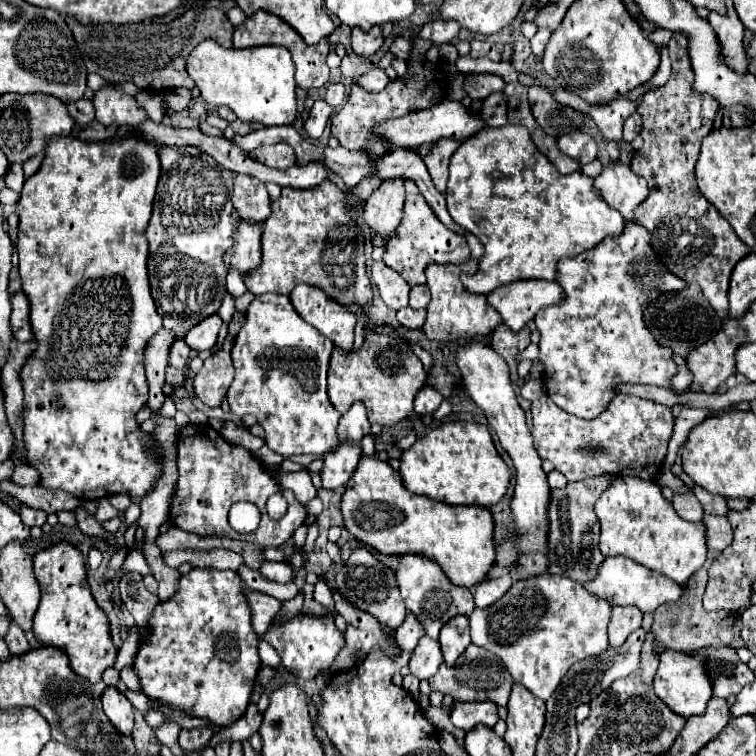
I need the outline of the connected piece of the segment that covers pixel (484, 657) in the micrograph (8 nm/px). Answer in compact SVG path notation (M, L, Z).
M471 644L453 666L441 664L439 672L429 680L433 692L451 696L455 702L485 702L485 700L489 700L489 702L495 702L497 706L507 704L509 692L511 692L511 682L513 682L513 678L505 670L503 662L495 654L491 654L485 648L479 648L475 644Z

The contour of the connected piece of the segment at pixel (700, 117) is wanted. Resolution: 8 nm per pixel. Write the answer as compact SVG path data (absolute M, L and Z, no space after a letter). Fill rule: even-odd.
M673 34L669 46L667 46L673 62L673 72L671 78L665 86L647 92L637 108L641 120L643 120L643 146L633 154L631 160L631 170L637 176L643 176L649 184L649 196L639 204L635 210L635 224L643 224L651 232L651 248L653 252L661 258L661 262L667 266L667 270L675 276L679 276L687 284L699 284L703 290L703 296L707 296L709 304L719 312L721 320L727 320L729 316L729 278L735 268L735 264L749 254L749 248L735 236L727 220L723 220L717 212L715 206L711 206L699 192L695 184L695 164L699 158L699 148L701 140L711 132L715 112L719 110L719 102L707 94L697 94L693 92L693 70L687 54L687 38L683 34Z

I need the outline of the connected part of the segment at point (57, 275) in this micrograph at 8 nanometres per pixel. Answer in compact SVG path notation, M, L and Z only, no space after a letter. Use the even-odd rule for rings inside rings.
M55 136L55 140L49 140L47 142L47 148L45 148L45 158L41 162L41 168L25 180L23 184L23 190L21 190L21 198L17 202L17 214L19 214L19 240L17 240L17 250L19 250L19 274L21 274L21 282L23 282L23 292L25 296L29 298L31 302L31 326L33 326L33 334L35 334L35 340L37 340L37 350L29 356L27 364L23 366L21 370L21 384L23 384L23 392L25 392L25 410L23 410L23 446L25 446L25 464L37 468L39 472L39 484L43 488L49 488L49 490L65 490L73 496L77 496L79 500L95 500L95 498L107 498L111 494L119 494L119 492L125 492L129 494L129 498L139 504L139 500L143 500L143 496L147 496L147 492L151 492L151 488L155 488L155 480L159 480L159 460L155 460L155 444L151 444L151 434L143 432L139 422L135 420L135 414L141 410L141 406L145 406L147 402L147 392L149 392L149 386L147 386L147 376L145 376L145 366L143 366L143 350L147 346L147 342L155 336L155 332L159 332L163 326L161 326L161 316L157 314L155 310L155 302L151 298L151 289L149 283L149 274L147 274L147 256L149 256L149 248L147 248L147 236L143 236L147 224L149 224L149 218L151 218L151 208L153 208L153 198L155 198L155 192L157 192L157 182L159 182L159 176L161 176L161 164L159 164L159 154L157 154L157 146L161 144L155 144L153 140L139 140L139 136L123 136L123 140L105 140L105 142L85 142L77 136Z

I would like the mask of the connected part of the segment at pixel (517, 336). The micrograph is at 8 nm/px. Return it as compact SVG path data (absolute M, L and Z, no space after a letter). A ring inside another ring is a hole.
M501 324L501 326L497 326L497 330L491 336L491 348L495 352L499 352L499 356L503 356L503 360L507 362L513 382L517 380L517 360L515 360L515 356L529 346L529 342L531 342L529 334L531 332L529 332L527 326L521 328L519 332L513 332L505 324Z

